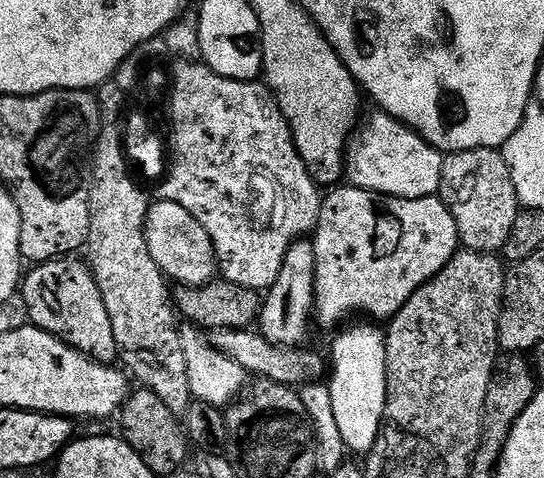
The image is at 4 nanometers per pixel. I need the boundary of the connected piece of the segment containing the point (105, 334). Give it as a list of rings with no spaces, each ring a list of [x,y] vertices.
[[[56,260],[40,262],[26,271],[21,283],[21,299],[27,309],[30,325],[57,336],[67,346],[86,354],[94,362],[111,364],[119,357],[119,345],[113,336],[101,288],[97,288],[95,275],[86,261]]]

